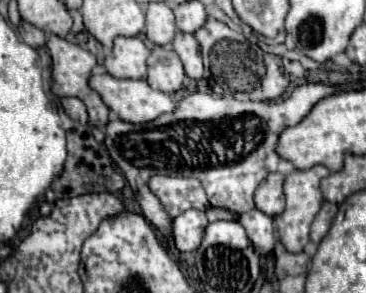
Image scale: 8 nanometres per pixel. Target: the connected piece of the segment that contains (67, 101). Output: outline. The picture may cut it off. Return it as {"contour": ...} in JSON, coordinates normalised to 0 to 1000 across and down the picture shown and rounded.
{"contour":[[[172,334],[167,362],[194,410],[238,423],[238,375],[232,375],[232,355],[216,334]]]}

